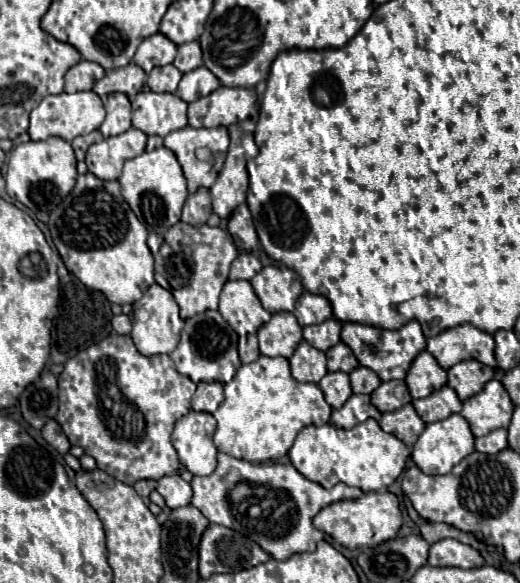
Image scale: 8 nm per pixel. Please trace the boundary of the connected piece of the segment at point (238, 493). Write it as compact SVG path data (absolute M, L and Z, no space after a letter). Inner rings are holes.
M218 452L218 468L210 476L194 476L190 486L194 490L192 506L212 524L246 534L276 560L286 560L296 552L314 552L324 532L312 526L312 518L334 500L340 502L364 494L360 488L346 484L336 484L326 490L304 478L292 464L252 464L224 452Z

